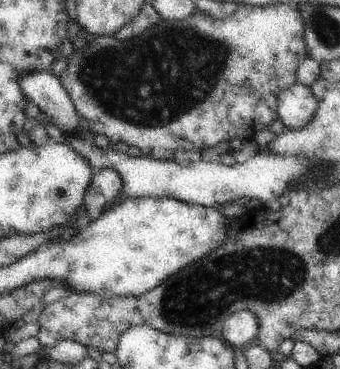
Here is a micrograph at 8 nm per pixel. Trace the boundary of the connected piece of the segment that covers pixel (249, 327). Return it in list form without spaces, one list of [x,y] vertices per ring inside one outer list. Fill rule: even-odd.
[[[247,310],[235,312],[223,326],[219,334],[232,348],[241,352],[255,343],[259,333],[259,325],[256,317]]]

